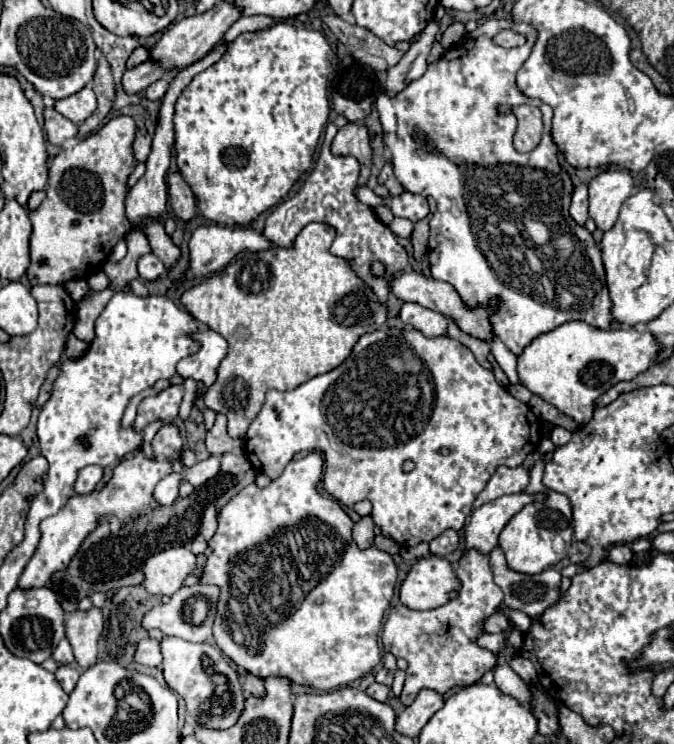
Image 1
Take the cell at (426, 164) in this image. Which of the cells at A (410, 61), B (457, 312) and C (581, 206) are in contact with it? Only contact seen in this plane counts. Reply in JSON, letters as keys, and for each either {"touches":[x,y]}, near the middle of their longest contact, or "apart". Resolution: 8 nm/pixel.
{"A":{"touches":[408,84]},"B":{"touches":[476,304]},"C":{"touches":[569,211]}}

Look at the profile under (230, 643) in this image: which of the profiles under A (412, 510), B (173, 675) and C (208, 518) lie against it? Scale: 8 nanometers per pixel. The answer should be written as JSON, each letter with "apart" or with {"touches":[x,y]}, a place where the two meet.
{"A":{"touches":[283,469]},"B":{"touches":[226,657]},"C":{"touches":[215,529]}}

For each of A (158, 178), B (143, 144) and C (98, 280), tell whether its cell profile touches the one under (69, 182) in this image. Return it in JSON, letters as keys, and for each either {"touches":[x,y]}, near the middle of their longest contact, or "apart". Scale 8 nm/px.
{"A":{"touches":[141,219]},"B":{"touches":[133,147]},"C":{"touches":[93,273]}}

